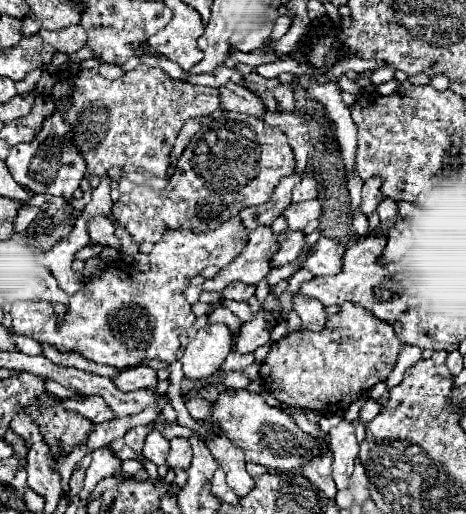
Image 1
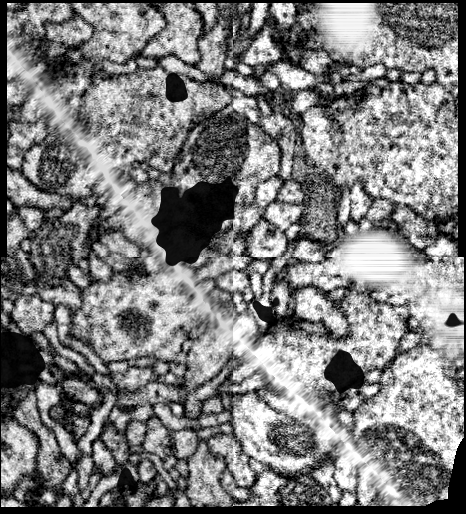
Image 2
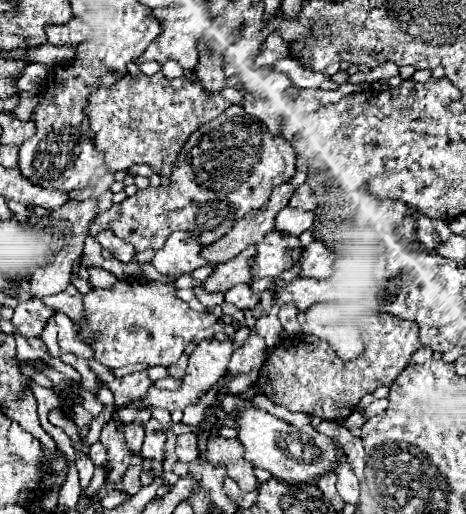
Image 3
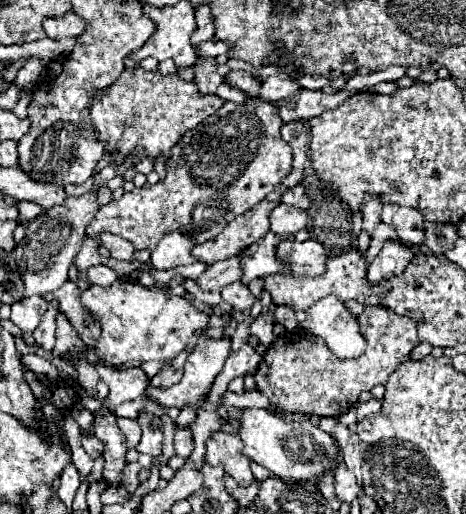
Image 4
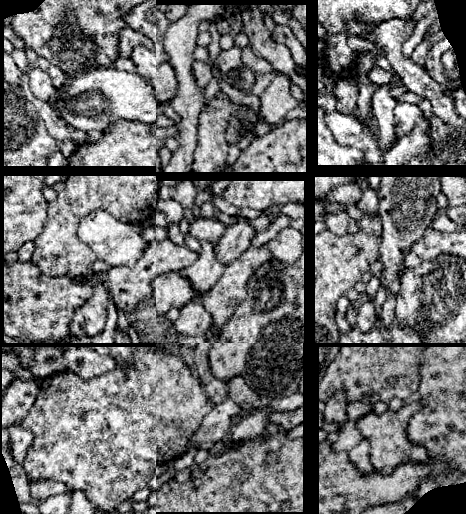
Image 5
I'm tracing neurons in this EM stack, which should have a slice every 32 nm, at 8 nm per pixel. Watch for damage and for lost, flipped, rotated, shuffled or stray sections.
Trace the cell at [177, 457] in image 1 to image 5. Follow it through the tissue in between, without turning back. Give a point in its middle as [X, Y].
[201, 70]

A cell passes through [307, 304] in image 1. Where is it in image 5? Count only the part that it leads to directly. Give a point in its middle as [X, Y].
[115, 243]

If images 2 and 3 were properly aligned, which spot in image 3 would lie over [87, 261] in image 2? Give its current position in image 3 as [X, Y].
[86, 267]

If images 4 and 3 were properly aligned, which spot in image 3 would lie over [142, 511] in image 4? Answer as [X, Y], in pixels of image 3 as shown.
[145, 513]

